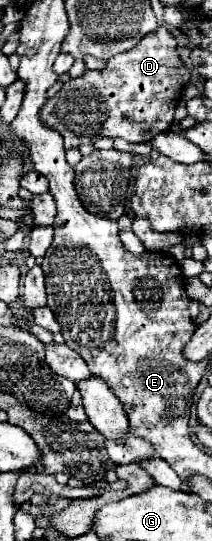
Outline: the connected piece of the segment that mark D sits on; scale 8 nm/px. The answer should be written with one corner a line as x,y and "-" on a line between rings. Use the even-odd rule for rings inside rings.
158,25
156,31
150,35
144,35
144,39
126,53
116,55
108,61
104,71
86,71
82,77
76,77
52,97
42,107
42,121
56,129
64,137
64,147
78,147
84,143
96,143
102,137
120,137
128,143
148,143
158,133
170,129
174,109
182,97
182,89
186,81
190,79
188,69
182,65
182,57
178,55
178,41
172,37
172,33
166,29
166,25

